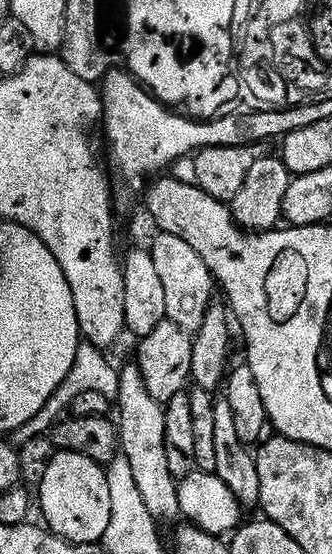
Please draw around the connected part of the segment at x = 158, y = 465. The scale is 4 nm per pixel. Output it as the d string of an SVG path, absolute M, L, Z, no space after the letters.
M138 365L122 366L119 380L116 425L121 455L128 458L133 477L140 488L140 497L144 499L148 512L152 512L155 522L165 524L165 522L175 521L174 523L177 523L180 518L179 479L174 478L168 468L168 452L164 444L166 412L163 403L152 400L152 392L144 388L144 376Z

